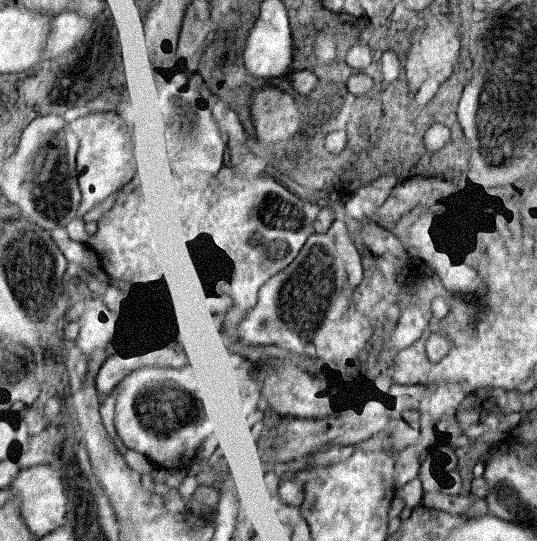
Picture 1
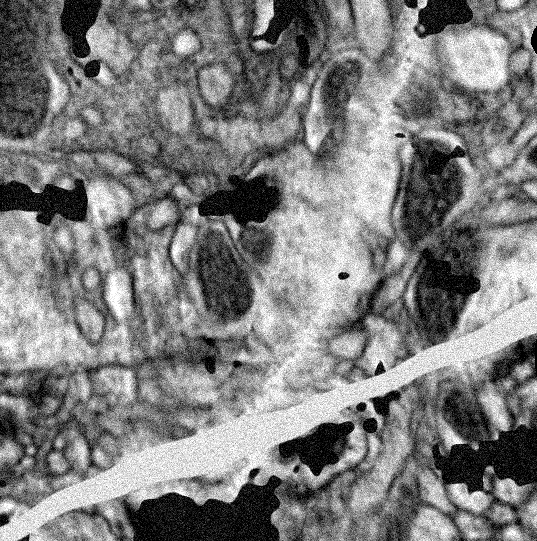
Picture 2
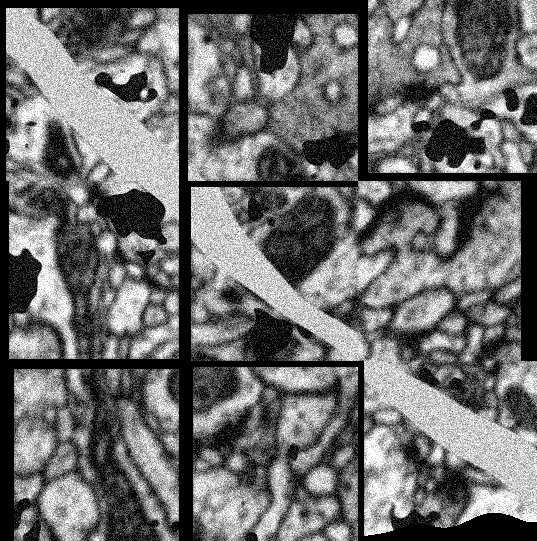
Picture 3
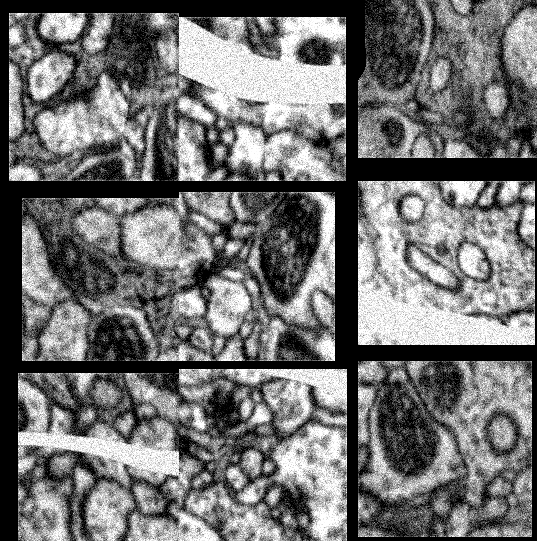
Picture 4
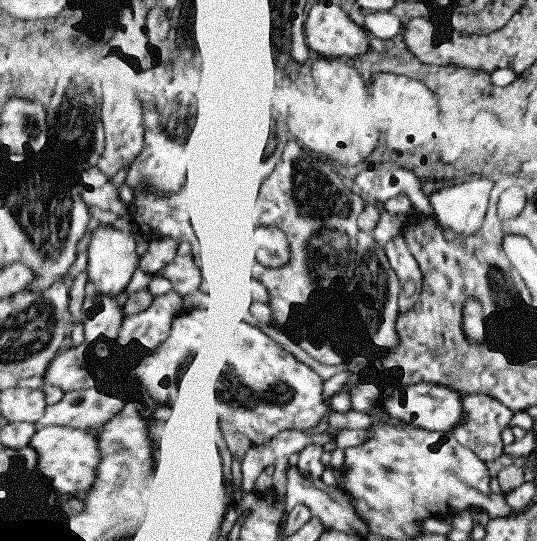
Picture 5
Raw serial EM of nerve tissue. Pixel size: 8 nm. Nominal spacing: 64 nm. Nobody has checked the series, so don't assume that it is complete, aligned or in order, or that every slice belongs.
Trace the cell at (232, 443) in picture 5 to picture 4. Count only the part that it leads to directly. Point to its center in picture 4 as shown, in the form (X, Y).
(341, 147)

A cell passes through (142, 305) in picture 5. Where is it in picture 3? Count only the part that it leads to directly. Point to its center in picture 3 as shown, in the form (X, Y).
(153, 316)

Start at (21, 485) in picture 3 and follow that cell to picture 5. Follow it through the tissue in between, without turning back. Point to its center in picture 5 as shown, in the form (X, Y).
(16, 436)

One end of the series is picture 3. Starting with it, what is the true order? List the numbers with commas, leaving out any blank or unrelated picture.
3, 1, 2, 4, 5

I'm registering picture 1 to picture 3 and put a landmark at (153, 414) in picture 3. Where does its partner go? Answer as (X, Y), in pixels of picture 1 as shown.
(116, 428)

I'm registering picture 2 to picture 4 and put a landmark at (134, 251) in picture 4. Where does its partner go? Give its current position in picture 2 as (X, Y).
(447, 70)

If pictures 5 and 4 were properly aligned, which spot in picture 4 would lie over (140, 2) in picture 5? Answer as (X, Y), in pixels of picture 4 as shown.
(27, 241)

